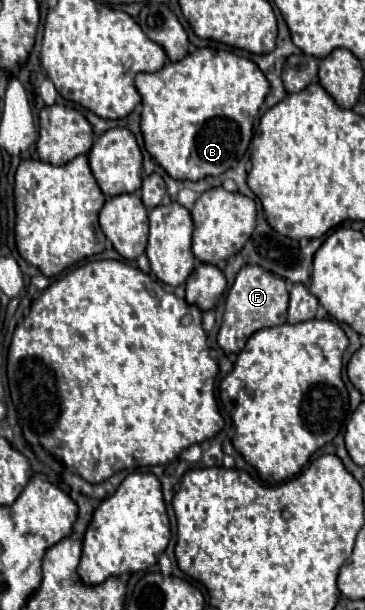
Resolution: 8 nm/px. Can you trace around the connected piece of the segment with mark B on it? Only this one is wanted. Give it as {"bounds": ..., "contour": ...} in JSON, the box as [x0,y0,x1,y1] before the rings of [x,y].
{"bounds":[135,48,271,180],"contour":[[[199,48],[179,62],[165,64],[157,72],[139,72],[135,86],[143,98],[141,132],[145,148],[175,180],[203,180],[205,176],[217,176],[235,168],[249,146],[253,122],[271,90],[265,74],[253,60],[221,48]]]}

